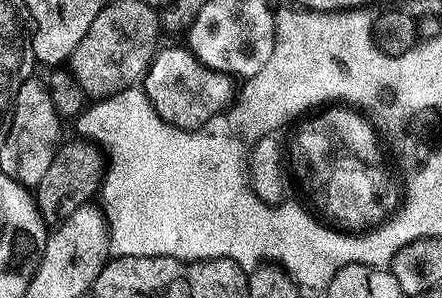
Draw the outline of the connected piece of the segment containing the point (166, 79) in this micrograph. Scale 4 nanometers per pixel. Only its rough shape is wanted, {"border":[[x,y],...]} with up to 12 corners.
{"border":[[183,45],[141,80],[156,113],[195,131],[237,98],[232,76]]}

